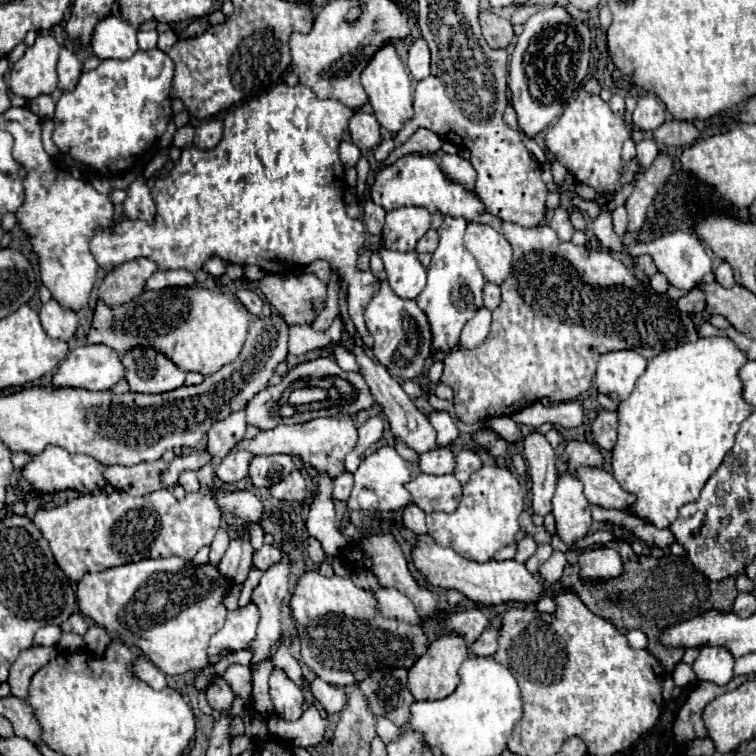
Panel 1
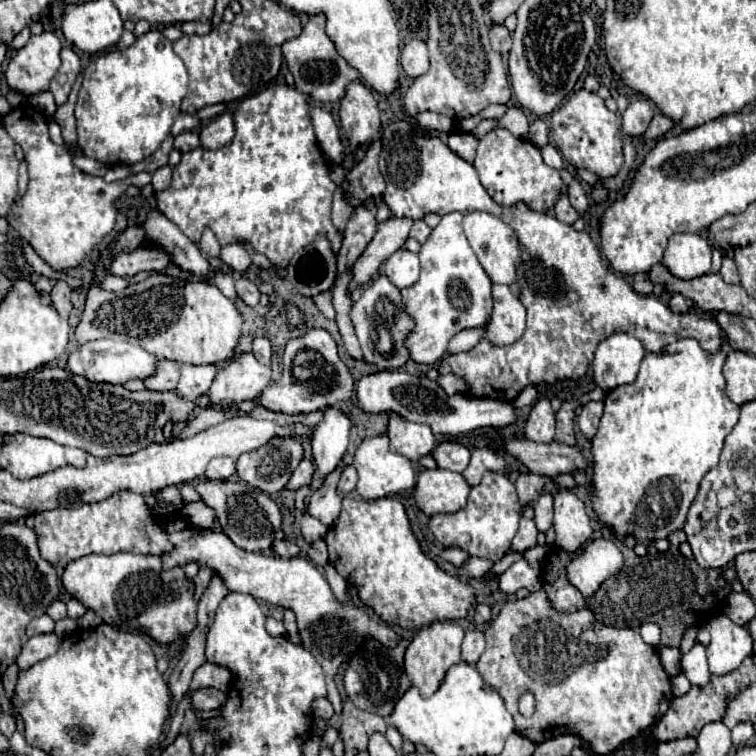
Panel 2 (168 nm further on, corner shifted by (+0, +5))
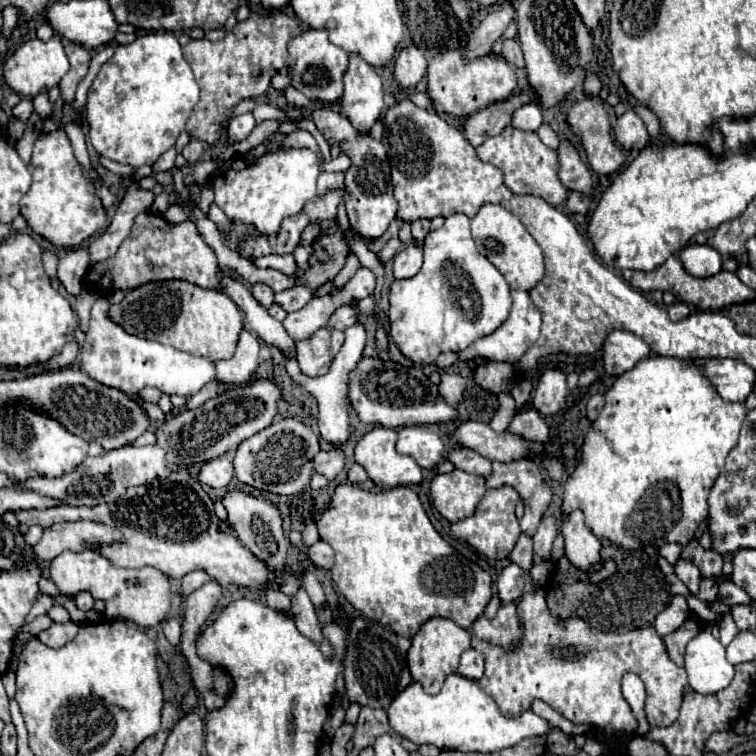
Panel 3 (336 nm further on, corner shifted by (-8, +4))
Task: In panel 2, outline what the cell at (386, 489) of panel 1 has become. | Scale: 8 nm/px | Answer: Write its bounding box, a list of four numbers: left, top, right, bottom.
[352,435,414,499]

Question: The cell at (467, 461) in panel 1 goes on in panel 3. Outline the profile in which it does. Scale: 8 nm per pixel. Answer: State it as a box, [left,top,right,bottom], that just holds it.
[486,458,552,536]

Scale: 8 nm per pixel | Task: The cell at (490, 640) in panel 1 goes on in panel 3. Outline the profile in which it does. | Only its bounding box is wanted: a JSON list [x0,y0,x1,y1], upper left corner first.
[456,648,484,680]

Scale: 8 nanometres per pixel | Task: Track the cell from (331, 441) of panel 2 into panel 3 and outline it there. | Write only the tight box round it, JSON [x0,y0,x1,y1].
[284,324,366,446]

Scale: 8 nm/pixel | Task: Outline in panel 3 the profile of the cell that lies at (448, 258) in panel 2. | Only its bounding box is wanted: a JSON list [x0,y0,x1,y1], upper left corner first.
[390,212,510,366]

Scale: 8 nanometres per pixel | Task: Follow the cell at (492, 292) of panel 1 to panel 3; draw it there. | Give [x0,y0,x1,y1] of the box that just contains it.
[460,290,540,364]

